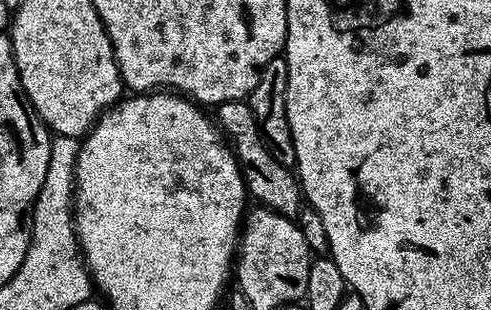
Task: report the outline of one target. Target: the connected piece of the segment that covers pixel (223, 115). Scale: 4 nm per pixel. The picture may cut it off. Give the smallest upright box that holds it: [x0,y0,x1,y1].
[217,99,305,217]

